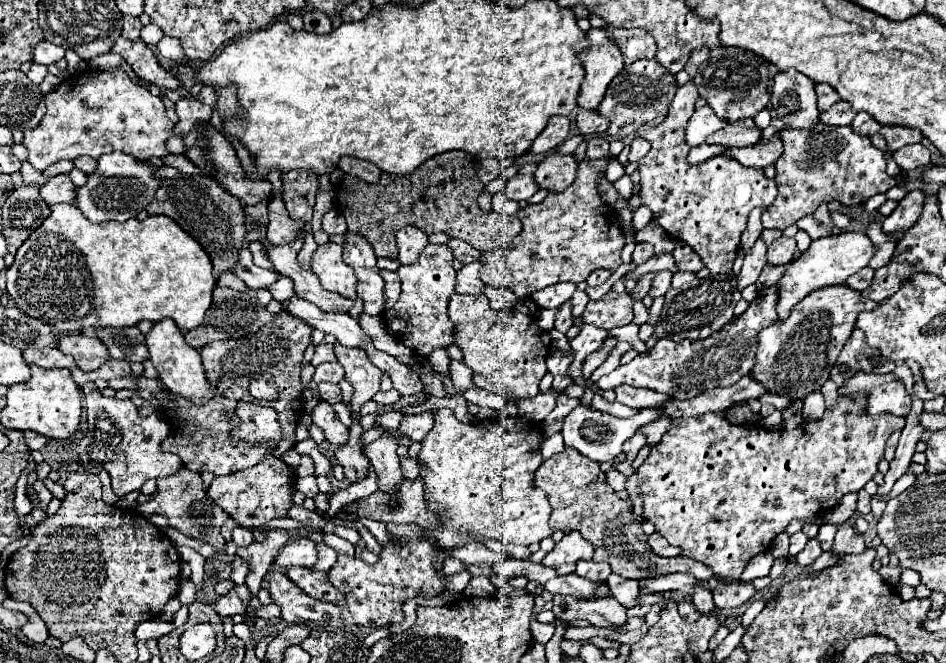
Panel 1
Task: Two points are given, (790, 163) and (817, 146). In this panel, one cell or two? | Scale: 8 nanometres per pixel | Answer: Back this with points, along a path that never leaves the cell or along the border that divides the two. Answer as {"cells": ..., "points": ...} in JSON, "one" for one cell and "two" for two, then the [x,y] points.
{"cells":"one","points":[[789,159],[800,157]]}

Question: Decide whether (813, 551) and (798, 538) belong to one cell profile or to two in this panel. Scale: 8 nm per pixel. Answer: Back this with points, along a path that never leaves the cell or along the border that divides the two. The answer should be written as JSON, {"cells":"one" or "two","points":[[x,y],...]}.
{"cells":"two","points":[[795,557],[802,549],[804,549],[809,539]]}

